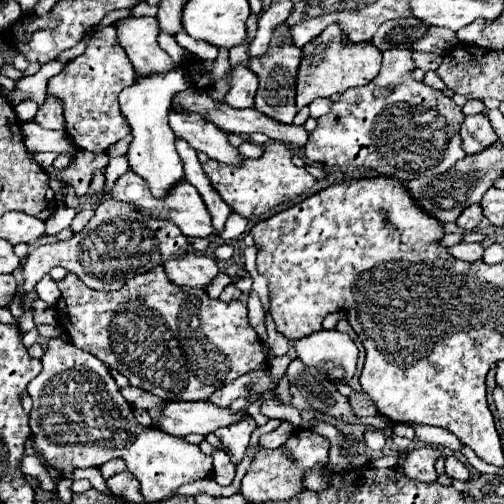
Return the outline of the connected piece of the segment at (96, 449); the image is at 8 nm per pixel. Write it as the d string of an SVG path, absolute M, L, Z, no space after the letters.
M50 338L46 354L42 356L42 372L28 384L28 394L34 400L30 414L30 428L34 436L34 446L42 452L48 466L56 468L62 476L70 478L72 468L102 466L112 458L124 458L128 470L140 482L144 502L160 502L172 498L176 490L184 484L208 478L212 474L212 456L200 452L196 444L188 444L184 438L162 432L160 428L144 428L132 414L132 406L120 394L110 368L96 356L76 348L72 342L60 338Z

